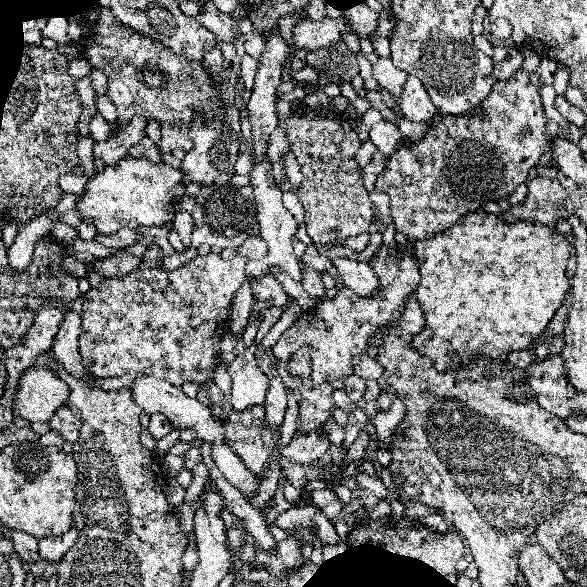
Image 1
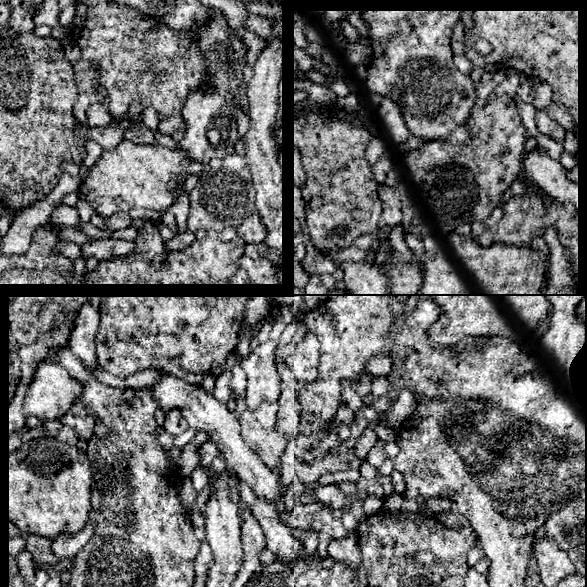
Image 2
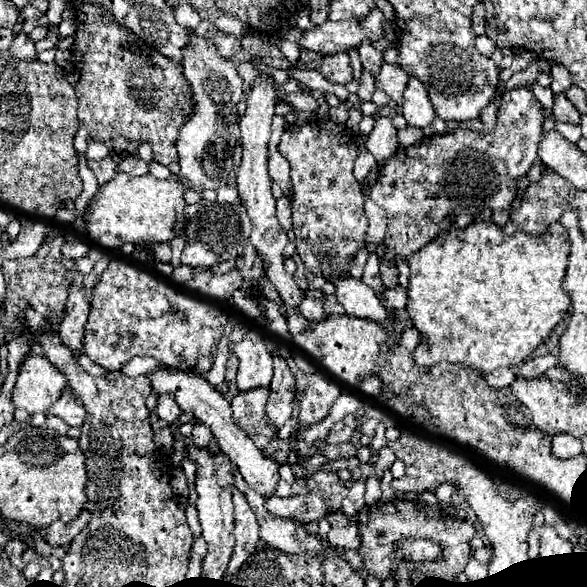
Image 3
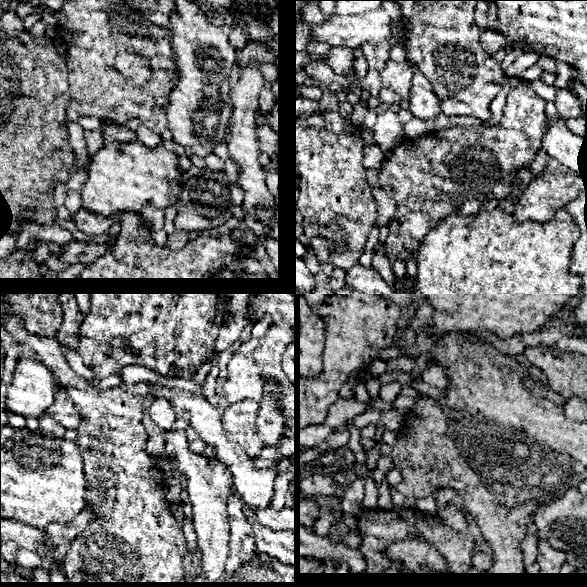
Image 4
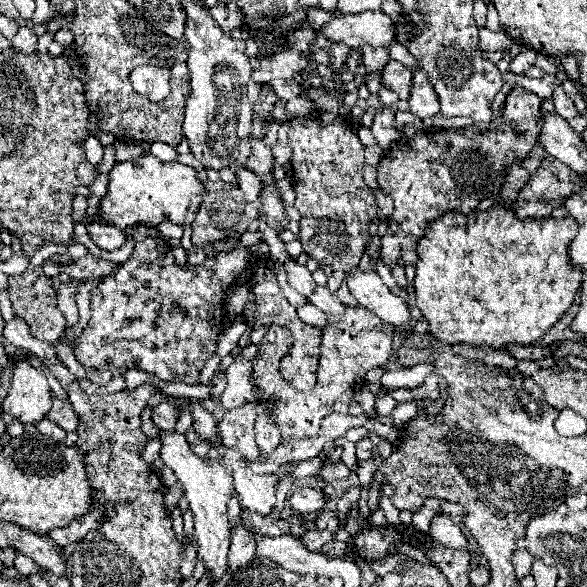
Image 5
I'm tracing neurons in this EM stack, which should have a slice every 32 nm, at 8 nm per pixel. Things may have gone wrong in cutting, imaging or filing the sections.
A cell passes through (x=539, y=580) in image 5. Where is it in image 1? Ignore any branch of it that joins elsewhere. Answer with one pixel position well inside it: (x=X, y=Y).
(x=542, y=572)

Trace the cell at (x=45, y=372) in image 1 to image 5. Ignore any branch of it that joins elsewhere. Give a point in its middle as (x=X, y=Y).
(x=30, y=398)

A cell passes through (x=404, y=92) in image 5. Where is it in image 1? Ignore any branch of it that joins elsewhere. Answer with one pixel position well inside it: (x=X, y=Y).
(x=389, y=77)

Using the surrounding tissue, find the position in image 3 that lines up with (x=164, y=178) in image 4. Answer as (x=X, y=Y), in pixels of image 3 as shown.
(x=173, y=210)

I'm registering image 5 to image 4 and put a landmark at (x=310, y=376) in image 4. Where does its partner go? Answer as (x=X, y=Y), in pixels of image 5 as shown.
(x=304, y=390)

